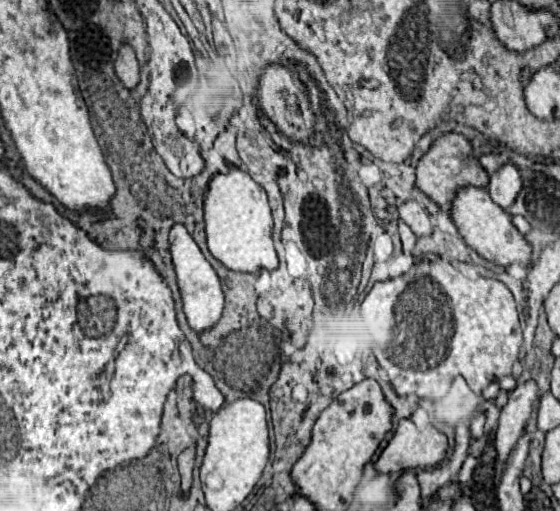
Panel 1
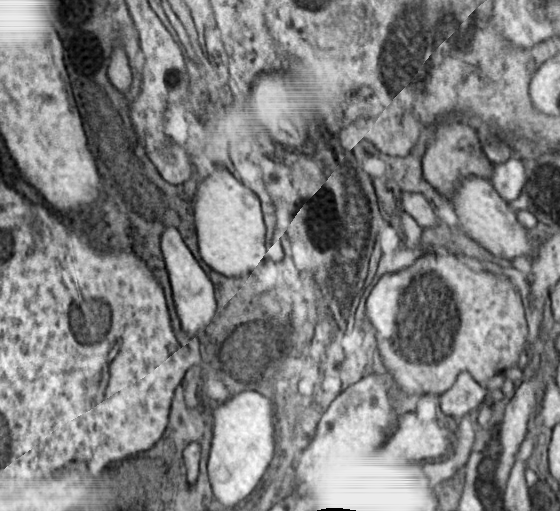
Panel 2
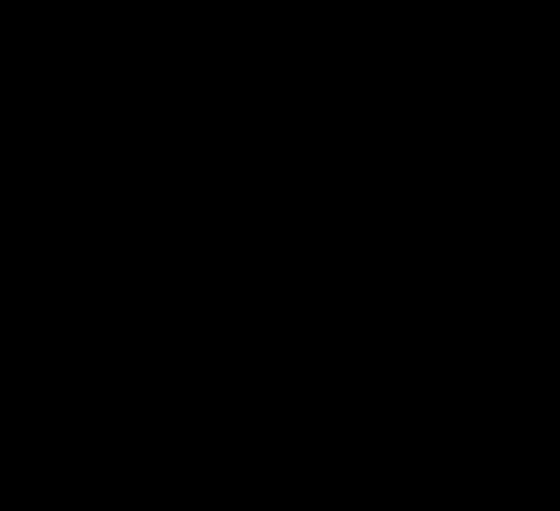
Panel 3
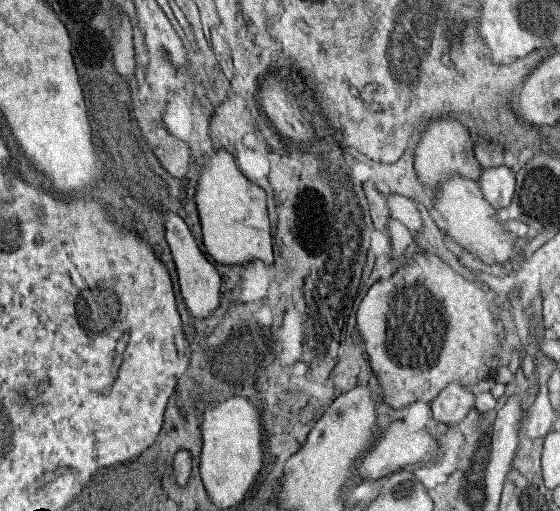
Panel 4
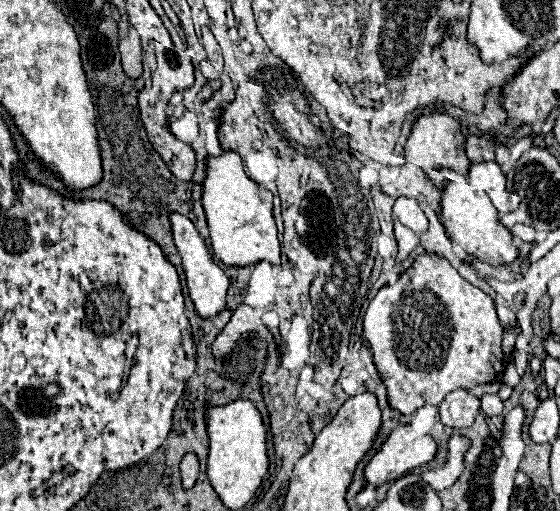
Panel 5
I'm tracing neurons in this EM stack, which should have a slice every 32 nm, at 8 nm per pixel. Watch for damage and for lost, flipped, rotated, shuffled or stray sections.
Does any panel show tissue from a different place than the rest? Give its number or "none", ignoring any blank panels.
none

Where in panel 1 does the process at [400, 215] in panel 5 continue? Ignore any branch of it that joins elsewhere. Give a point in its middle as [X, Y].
[415, 215]

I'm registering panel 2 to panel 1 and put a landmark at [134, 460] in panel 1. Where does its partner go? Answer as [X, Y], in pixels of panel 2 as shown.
[141, 453]

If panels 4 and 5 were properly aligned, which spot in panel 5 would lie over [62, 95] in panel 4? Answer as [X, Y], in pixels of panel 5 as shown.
[70, 98]

